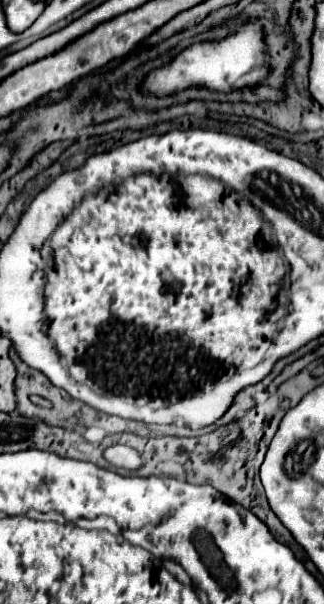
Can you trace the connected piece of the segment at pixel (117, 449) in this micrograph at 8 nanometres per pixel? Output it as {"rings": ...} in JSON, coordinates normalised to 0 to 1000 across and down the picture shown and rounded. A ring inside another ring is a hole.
{"rings":[[[349,737],[349,740],[330,740],[318,747],[318,757],[355,770],[355,773],[380,773],[380,776],[429,776],[435,773],[435,757],[417,743],[392,740],[392,737]]]}

